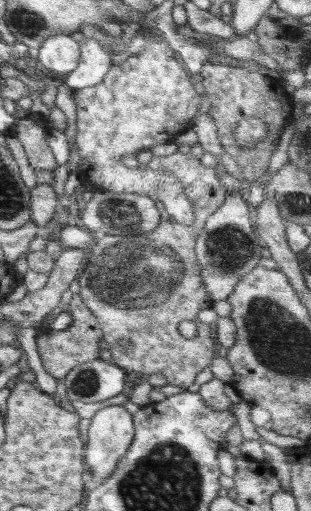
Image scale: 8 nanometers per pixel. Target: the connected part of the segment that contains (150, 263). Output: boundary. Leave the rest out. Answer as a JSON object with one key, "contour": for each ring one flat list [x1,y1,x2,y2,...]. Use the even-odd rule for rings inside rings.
{"contour":[[177,151,168,156,153,156,141,170,151,172,159,168,169,170,182,183,184,192,193,202,195,221,191,225,177,223,166,212,162,201,155,199,156,208,160,213,160,222,153,231,140,236,103,236,97,239,95,247,90,249,89,262,78,276,79,295,101,327,102,342,111,346,112,364,123,369,129,369,129,371,147,373,150,376,160,373,167,379,168,385,179,386,187,390,194,384,199,371,206,367,210,368,216,353,216,348,212,344,210,325,205,325,197,319,199,311,212,307,213,301,211,301,208,291,205,290,200,277,202,269,194,249,196,239,203,229,206,219,224,202,226,193,215,168,205,167,191,153,186,154],[182,321,195,322,197,327,195,338,186,339,180,335,178,326],[121,340,127,340,133,349,123,351,119,345]]}

